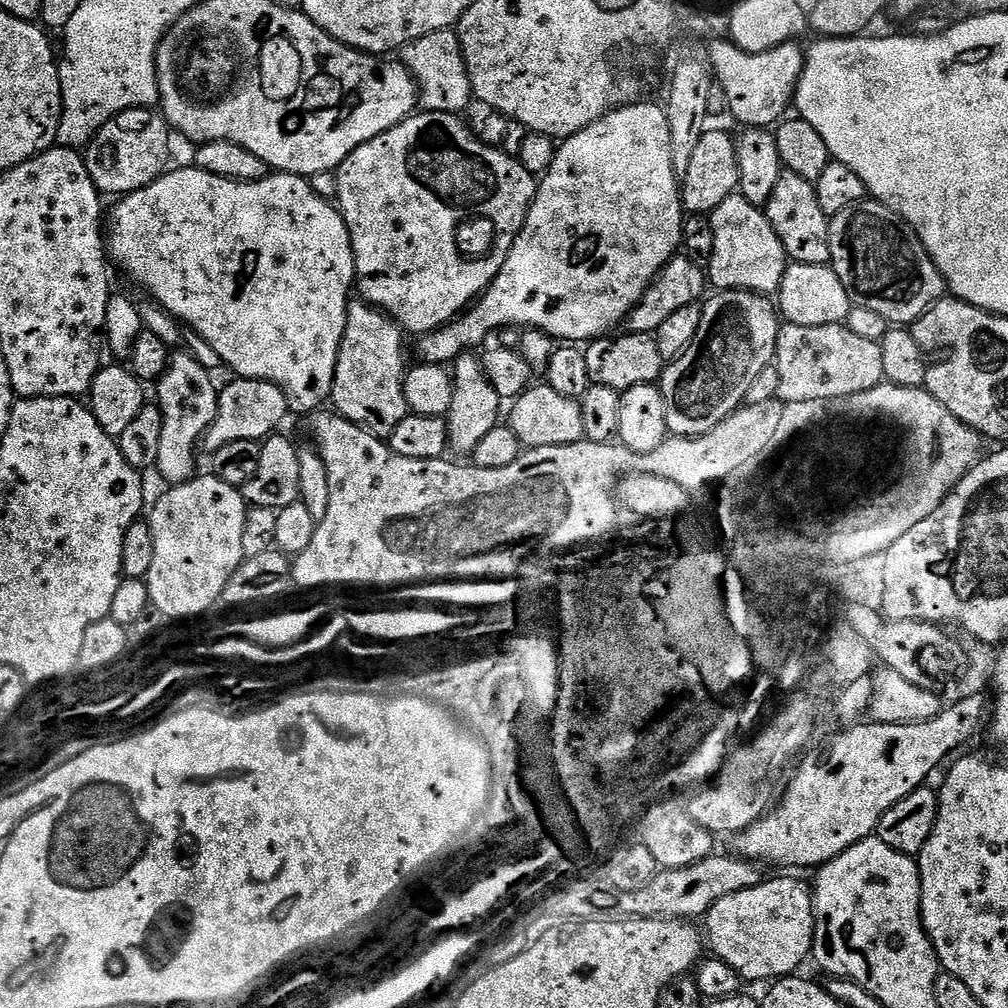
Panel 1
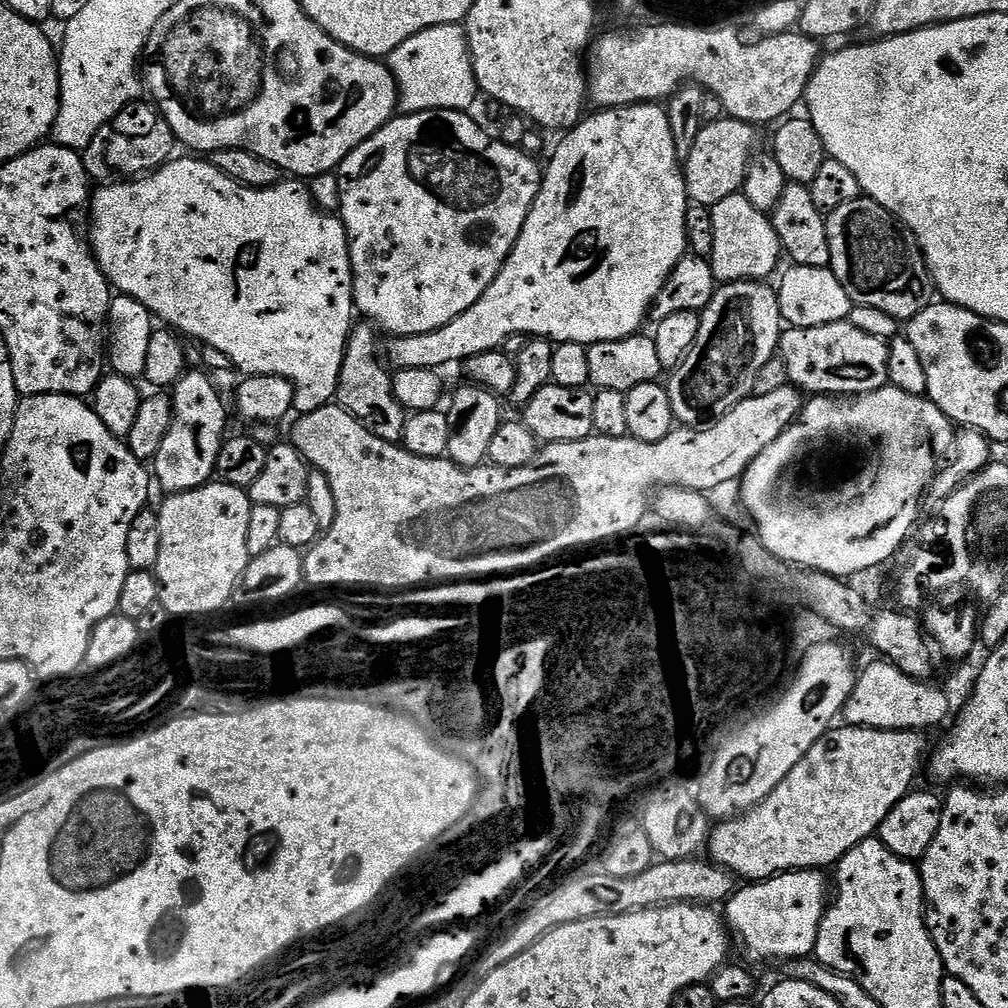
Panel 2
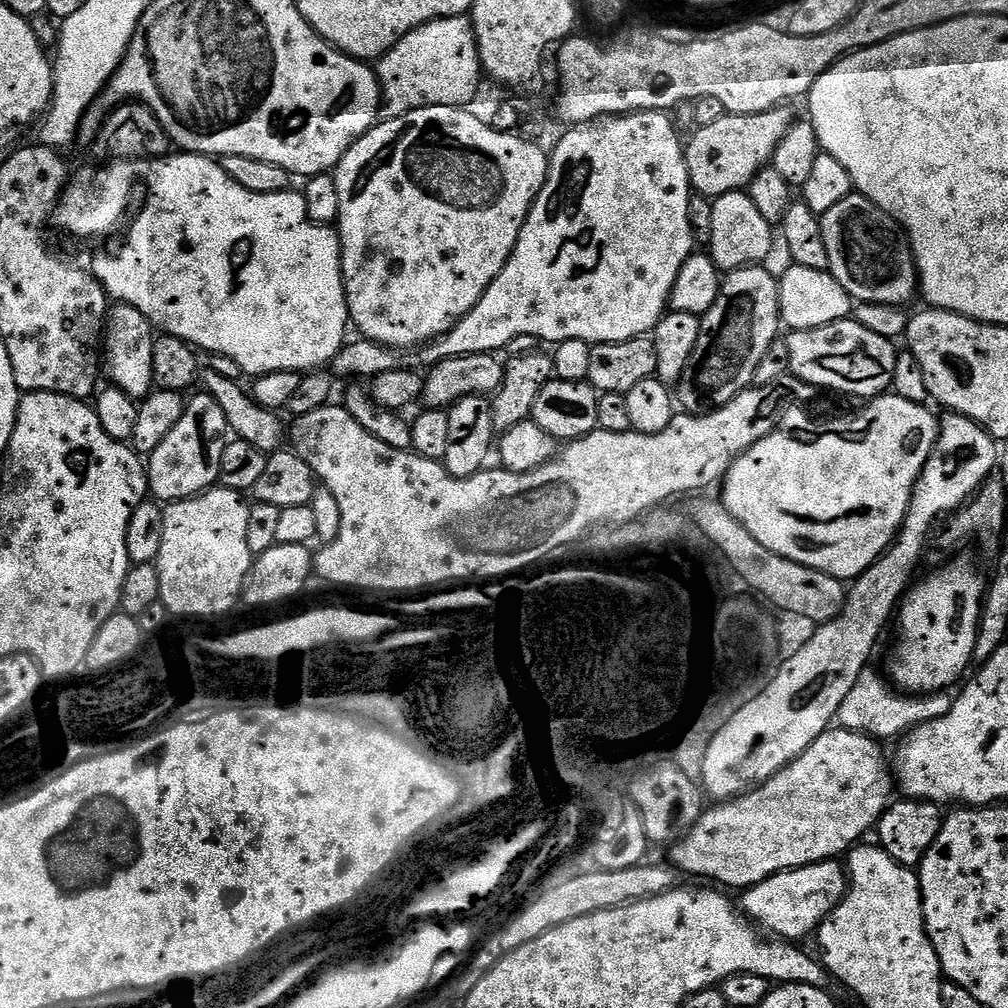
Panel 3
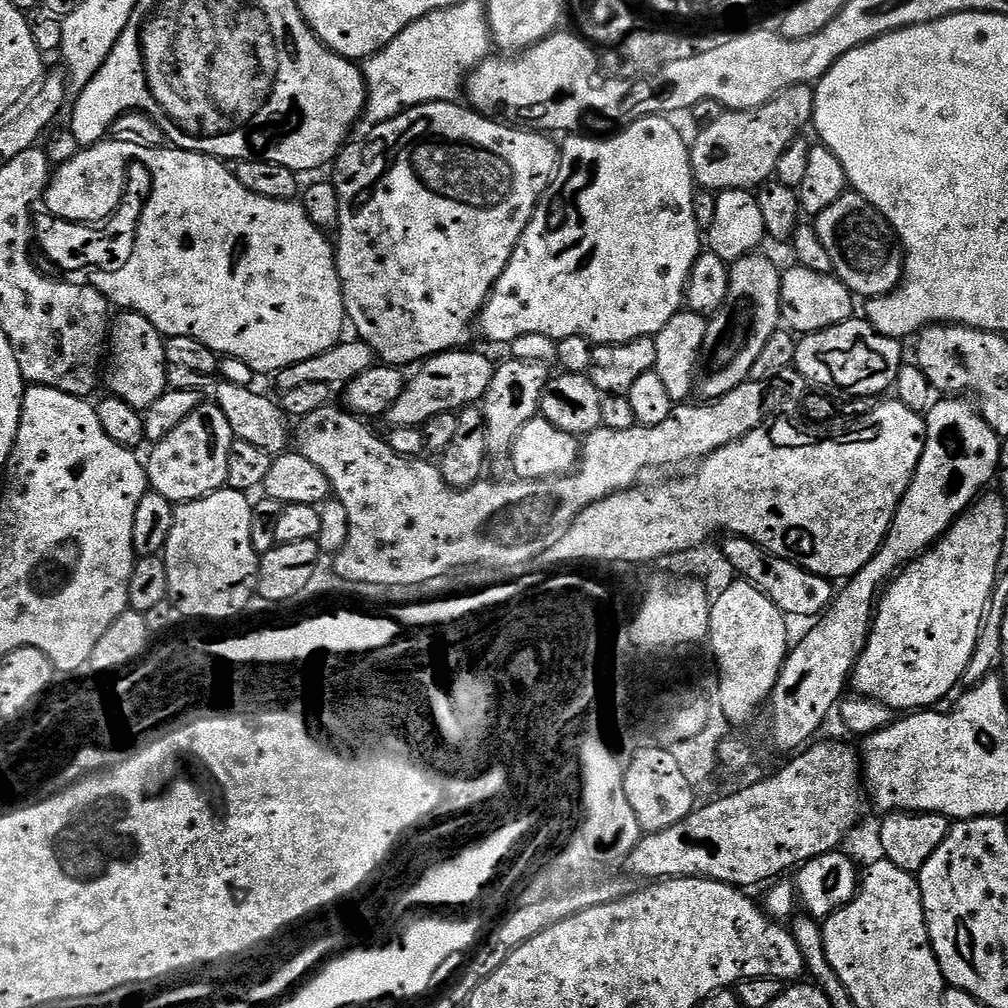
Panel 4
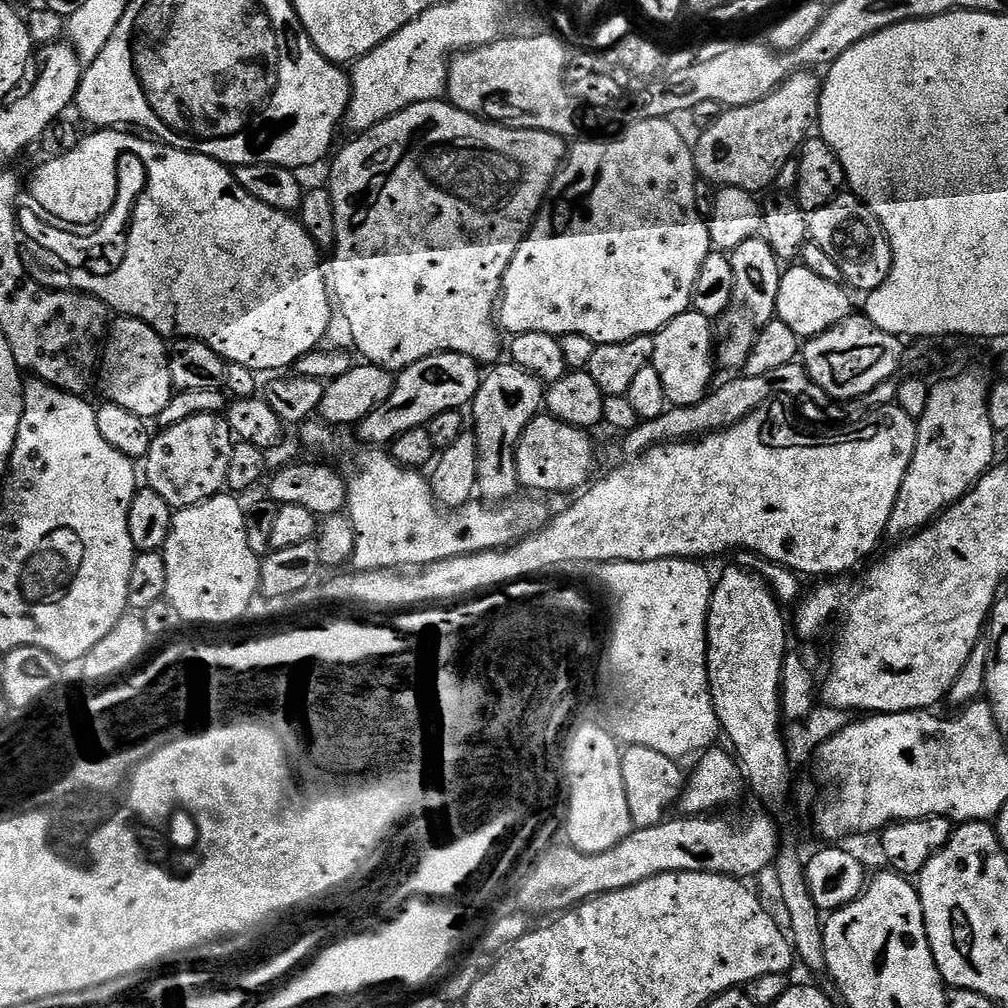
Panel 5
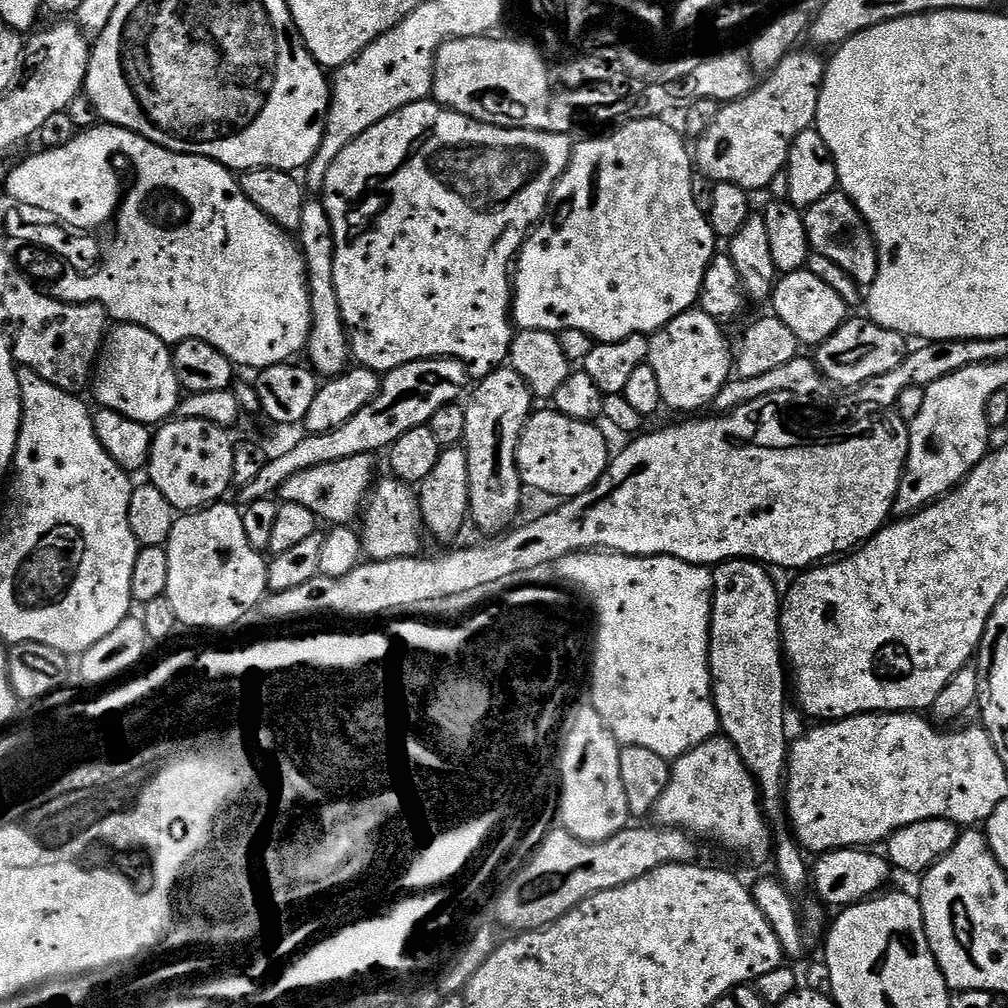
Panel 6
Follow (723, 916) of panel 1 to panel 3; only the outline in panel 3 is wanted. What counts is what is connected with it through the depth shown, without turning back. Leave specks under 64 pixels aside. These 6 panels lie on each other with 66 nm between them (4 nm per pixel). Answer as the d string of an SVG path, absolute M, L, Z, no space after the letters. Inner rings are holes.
M839 859L823 860L810 866L779 872L777 876L766 878L761 884L747 889L743 893L742 911L753 925L759 926L765 933L785 942L804 942L800 940L819 929L824 919L844 899L849 887L845 865Z

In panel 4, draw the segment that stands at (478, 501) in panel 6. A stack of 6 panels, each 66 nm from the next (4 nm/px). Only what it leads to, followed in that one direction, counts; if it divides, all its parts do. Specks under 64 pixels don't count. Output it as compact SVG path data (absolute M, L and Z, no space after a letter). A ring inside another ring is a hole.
M513 358L506 360L505 364L495 365L492 381L482 401L488 460L504 465L512 459L512 443L514 438L518 438L518 430L522 430L526 422L538 415L542 390L550 379L550 368L547 363Z

